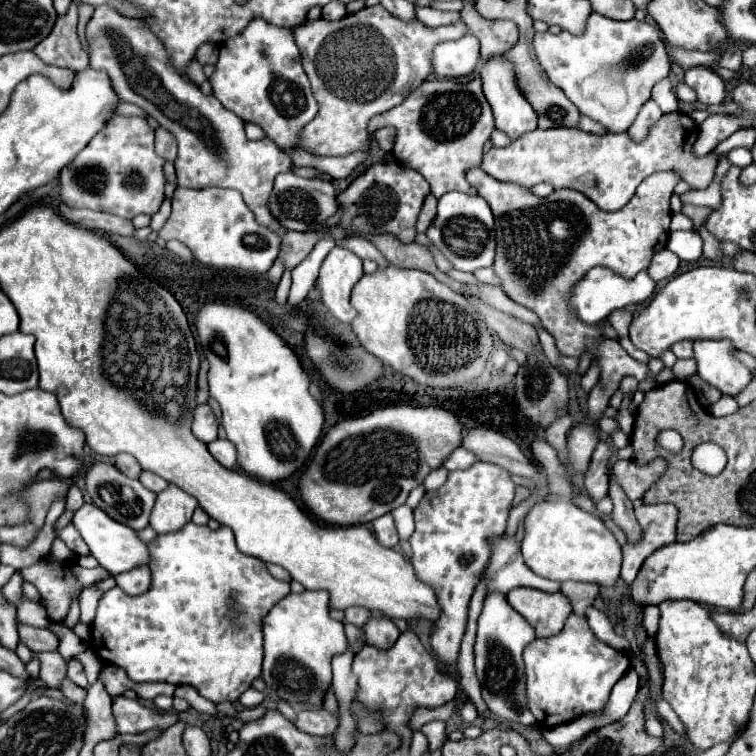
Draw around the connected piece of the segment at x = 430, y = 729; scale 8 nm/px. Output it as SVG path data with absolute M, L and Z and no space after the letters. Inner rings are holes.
M430 722L430 724L422 726L420 730L422 730L422 732L424 732L424 736L428 738L428 750L430 750L430 752L434 752L434 750L442 748L442 744L448 740L444 722Z

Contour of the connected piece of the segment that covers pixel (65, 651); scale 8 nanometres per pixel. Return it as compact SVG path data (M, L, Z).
M50 622L48 628L58 636L58 640L60 640L58 652L64 660L70 660L70 658L74 658L76 654L80 654L84 650L82 640L70 628L66 628L62 622Z

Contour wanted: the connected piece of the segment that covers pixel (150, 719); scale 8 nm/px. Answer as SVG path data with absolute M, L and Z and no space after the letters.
M124 696L114 700L112 712L118 726L118 734L140 734L150 728L164 730L172 722L176 722L176 714L160 714L156 710L140 706L138 700L128 700Z

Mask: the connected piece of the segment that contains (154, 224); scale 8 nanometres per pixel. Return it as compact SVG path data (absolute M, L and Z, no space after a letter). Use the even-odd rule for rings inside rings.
M166 198L164 202L162 202L162 206L160 206L160 210L152 216L152 222L150 222L150 228L154 230L154 232L158 232L162 226L164 226L164 222L168 220L168 216L170 216L170 200Z

